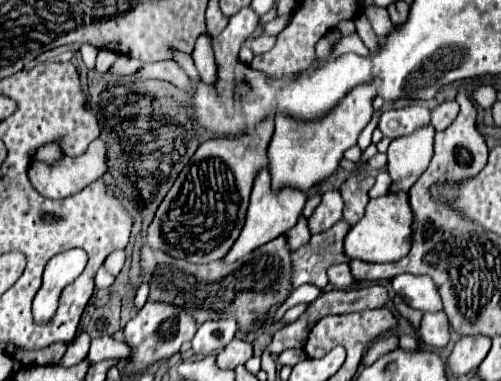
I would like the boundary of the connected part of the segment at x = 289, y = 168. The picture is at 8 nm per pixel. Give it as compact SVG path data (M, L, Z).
M379 81L369 85L355 87L329 115L315 121L295 121L287 115L275 117L275 133L267 147L269 159L269 175L271 175L271 189L281 191L285 187L309 191L321 179L333 175L339 169L343 153L357 145L357 137L371 121L373 107L371 99L377 95Z

